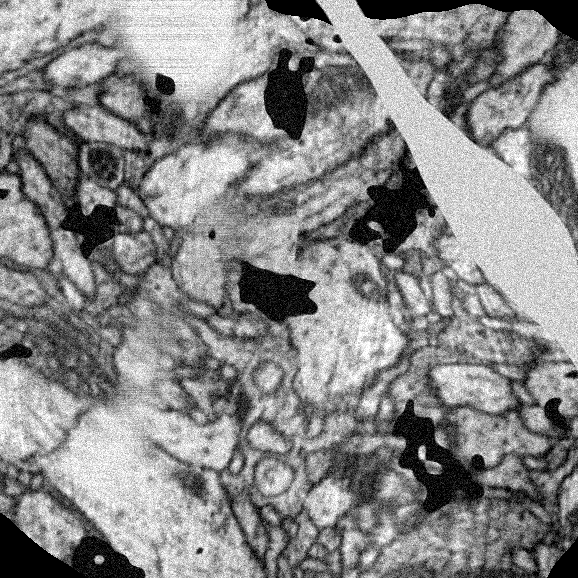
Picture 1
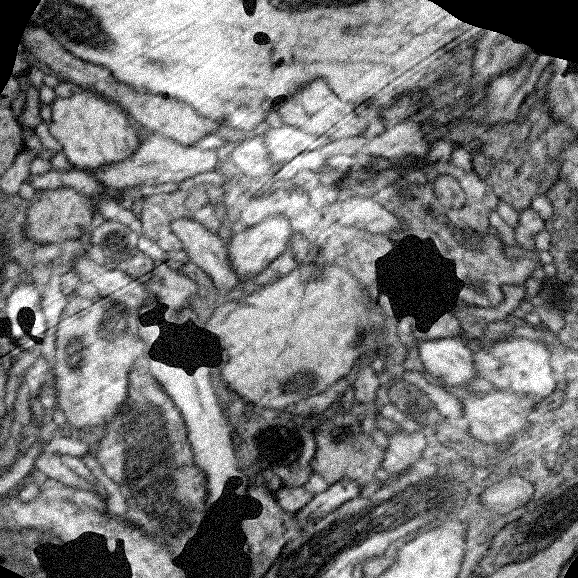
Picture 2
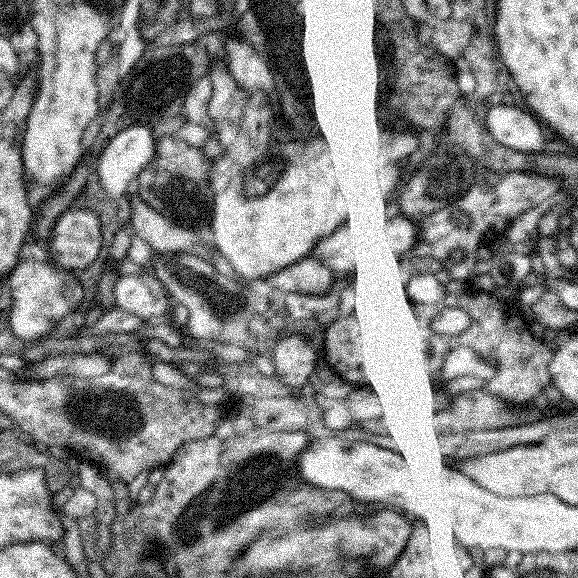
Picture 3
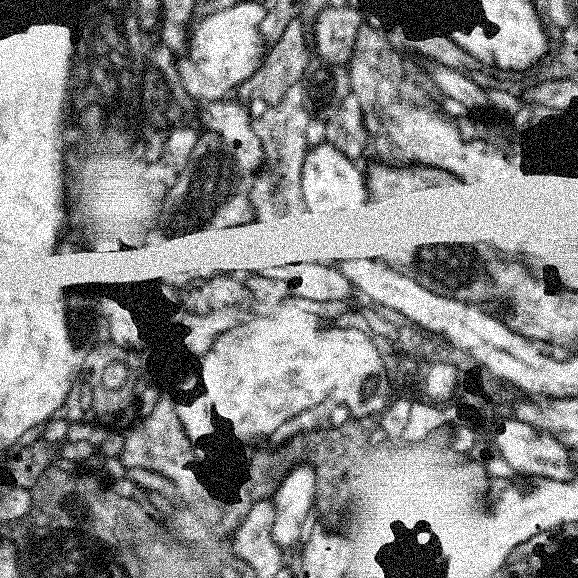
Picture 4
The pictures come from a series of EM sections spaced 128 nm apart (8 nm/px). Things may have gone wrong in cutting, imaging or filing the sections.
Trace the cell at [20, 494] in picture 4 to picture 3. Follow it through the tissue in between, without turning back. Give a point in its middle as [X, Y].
[83, 504]

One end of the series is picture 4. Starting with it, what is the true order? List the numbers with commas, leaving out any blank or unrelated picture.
4, 1, 2, 3

